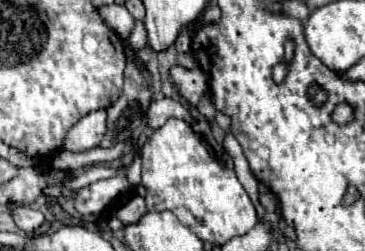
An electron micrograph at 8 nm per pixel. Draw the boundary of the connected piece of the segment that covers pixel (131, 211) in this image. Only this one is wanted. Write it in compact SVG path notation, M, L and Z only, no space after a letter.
M136 195L124 207L118 209L116 217L122 221L122 225L132 225L132 223L138 223L144 213L146 213L146 203L142 197Z

